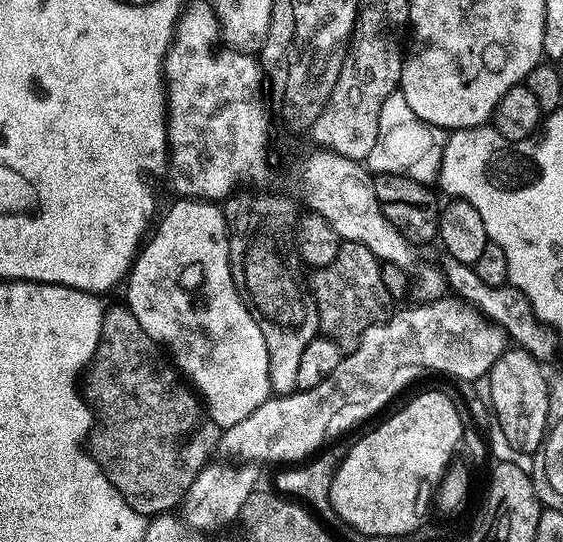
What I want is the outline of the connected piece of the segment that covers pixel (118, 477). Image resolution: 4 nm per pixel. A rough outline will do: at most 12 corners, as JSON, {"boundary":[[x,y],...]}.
{"boundary":[[127,307],[84,378],[87,452],[147,519],[222,430]]}

